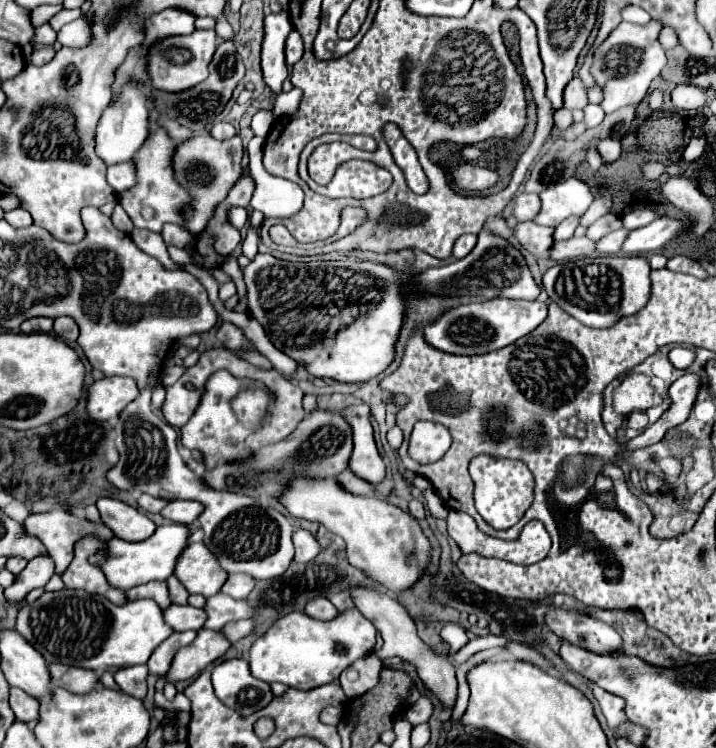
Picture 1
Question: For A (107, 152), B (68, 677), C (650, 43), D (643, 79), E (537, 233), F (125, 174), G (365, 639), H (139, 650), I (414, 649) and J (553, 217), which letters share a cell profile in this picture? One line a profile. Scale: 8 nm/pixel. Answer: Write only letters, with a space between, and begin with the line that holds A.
A
B
C D
E
F
G
H
I
J

